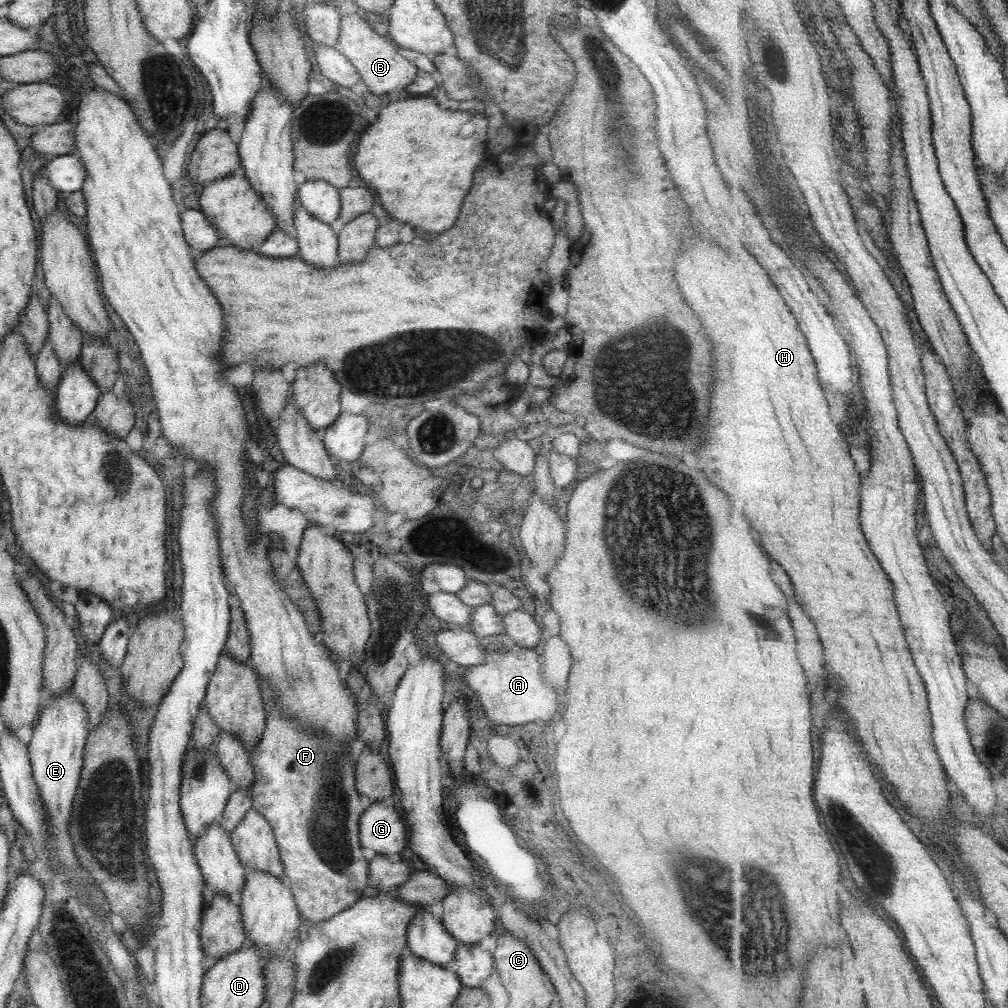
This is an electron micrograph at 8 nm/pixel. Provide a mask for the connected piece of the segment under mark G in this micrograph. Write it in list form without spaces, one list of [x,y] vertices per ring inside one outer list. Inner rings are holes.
[[[375,802],[358,818],[358,843],[375,854],[400,855],[407,838],[404,818],[393,809],[392,802]]]

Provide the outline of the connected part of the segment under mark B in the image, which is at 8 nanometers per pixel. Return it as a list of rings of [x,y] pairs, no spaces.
[[[355,13],[340,17],[338,35],[332,47],[357,71],[360,82],[365,86],[367,98],[402,91],[414,81],[417,73],[417,68],[411,65],[404,55],[399,56],[396,53],[397,46],[394,43],[389,43],[383,36],[377,35],[364,18]]]

